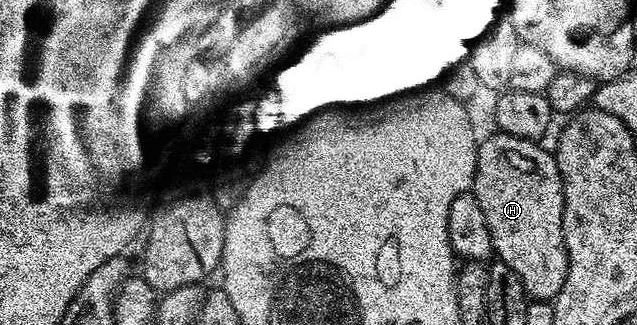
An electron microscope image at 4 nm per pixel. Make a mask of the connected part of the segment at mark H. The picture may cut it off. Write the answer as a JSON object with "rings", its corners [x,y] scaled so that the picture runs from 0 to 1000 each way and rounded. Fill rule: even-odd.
{"rings":[[[772,415],[750,440],[741,597],[765,671],[779,797],[815,843],[826,911],[867,929],[884,892],[893,815],[884,732],[887,600],[873,477],[834,431]]]}

